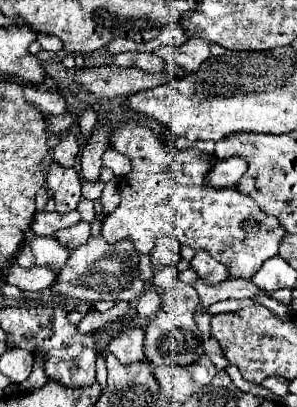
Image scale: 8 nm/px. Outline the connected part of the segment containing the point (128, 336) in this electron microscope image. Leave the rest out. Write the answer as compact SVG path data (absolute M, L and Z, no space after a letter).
M141 328L121 330L117 336L113 336L107 342L107 346L103 350L113 352L121 362L141 362L141 360L145 360L145 356L143 356L143 330Z

